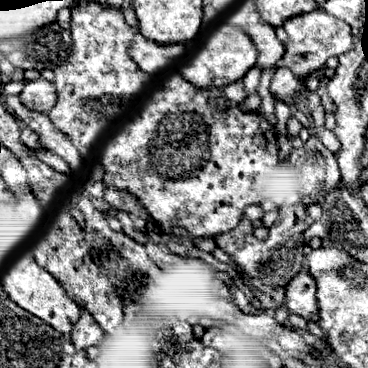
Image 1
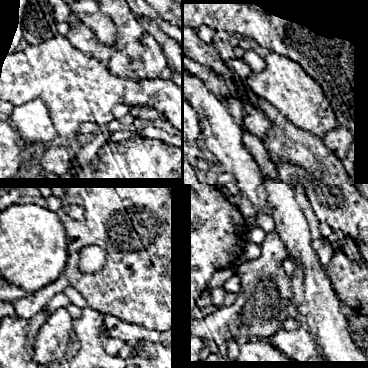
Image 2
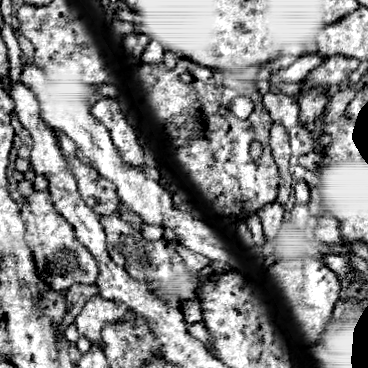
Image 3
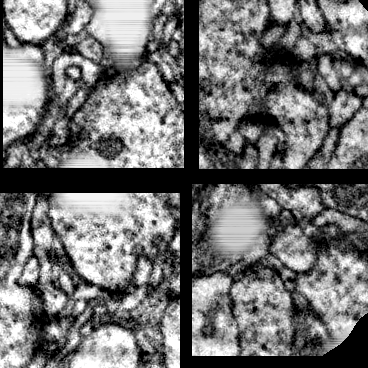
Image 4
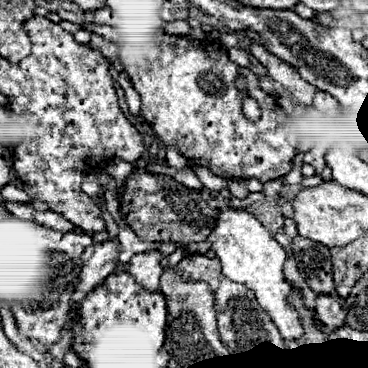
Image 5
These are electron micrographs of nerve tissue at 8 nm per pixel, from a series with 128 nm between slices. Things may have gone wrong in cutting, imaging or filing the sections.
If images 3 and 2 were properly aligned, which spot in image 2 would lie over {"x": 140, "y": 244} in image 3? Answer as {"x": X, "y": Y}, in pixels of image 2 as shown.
{"x": 283, "y": 179}

